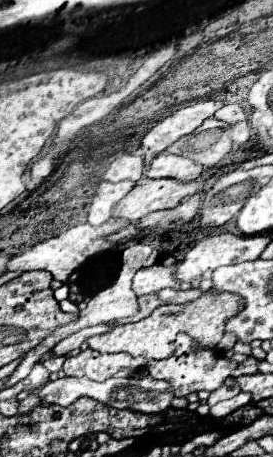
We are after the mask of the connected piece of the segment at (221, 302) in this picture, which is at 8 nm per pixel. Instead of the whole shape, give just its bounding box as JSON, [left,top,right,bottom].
[87,291,241,359]

